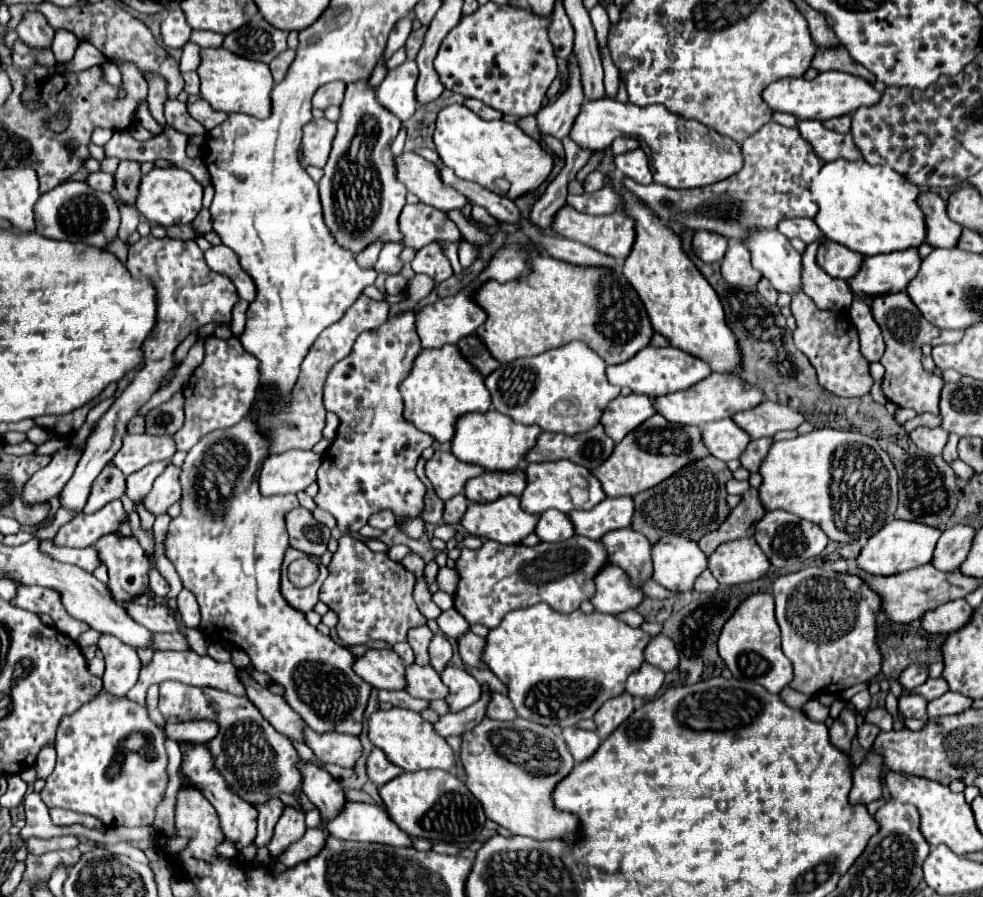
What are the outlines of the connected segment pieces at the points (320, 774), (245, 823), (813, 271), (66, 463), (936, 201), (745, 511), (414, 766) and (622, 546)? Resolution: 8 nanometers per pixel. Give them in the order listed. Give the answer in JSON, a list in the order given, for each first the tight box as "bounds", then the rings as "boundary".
[{"bounds":[296,760,346,820],"boundary":[[[298,760],[296,768],[302,776],[302,792],[320,810],[322,820],[330,818],[332,814],[336,814],[336,810],[340,810],[340,806],[344,806],[346,798],[340,782],[334,780],[324,768],[304,760]]]},{"bounds":[180,742,256,850],"boundary":[[[180,742],[180,750],[182,750],[182,764],[180,764],[180,774],[184,774],[204,796],[206,800],[216,808],[216,814],[220,818],[220,826],[222,832],[226,836],[226,840],[232,840],[238,844],[238,850],[252,844],[256,838],[256,808],[242,800],[236,792],[232,792],[224,780],[224,776],[216,770],[214,766],[214,758],[208,750],[206,744],[192,744],[192,742]]]},{"bounds":[802,242,852,310],"boundary":[[[812,242],[802,252],[802,288],[804,294],[808,294],[816,306],[826,310],[848,310],[852,304],[852,292],[848,282],[840,282],[838,278],[828,276],[818,264],[816,264],[816,248],[820,242]]]},{"bounds":[22,446,82,504],"boundary":[[[68,446],[58,450],[50,464],[44,466],[42,470],[38,470],[26,484],[22,490],[22,502],[24,504],[36,504],[36,502],[48,502],[50,498],[58,496],[60,490],[66,486],[66,482],[72,478],[72,470],[76,468],[78,456],[82,452]]]},{"bounds":[918,192,962,248],"boundary":[[[920,192],[918,196],[918,206],[924,212],[924,222],[926,222],[926,242],[934,248],[954,248],[956,246],[956,238],[960,236],[962,228],[956,226],[956,222],[952,222],[946,214],[946,202],[936,194],[936,192]]]},{"bounds":[700,488,766,556],"boundary":[[[750,488],[748,492],[742,494],[742,502],[736,508],[732,508],[728,522],[724,522],[724,526],[720,526],[720,530],[706,534],[700,540],[700,548],[704,550],[704,554],[710,556],[720,544],[724,544],[728,540],[754,536],[754,526],[764,516],[764,512],[766,510],[758,498],[758,490]]]},{"bounds":[368,708,454,772],"boundary":[[[392,708],[392,710],[376,710],[368,718],[368,738],[372,746],[380,748],[386,758],[400,766],[404,772],[416,772],[424,768],[454,768],[454,752],[448,746],[448,742],[438,736],[430,722],[426,722],[418,712],[404,710],[404,708]]]},{"bounds":[600,528,652,588],"boundary":[[[632,528],[614,530],[604,534],[600,542],[606,548],[608,562],[620,566],[630,576],[630,584],[634,588],[642,588],[642,584],[652,578],[652,544],[644,538],[644,534],[634,532]]]}]

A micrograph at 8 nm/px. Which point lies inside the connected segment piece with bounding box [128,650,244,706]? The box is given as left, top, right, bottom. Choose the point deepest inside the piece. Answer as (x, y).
(185, 666)

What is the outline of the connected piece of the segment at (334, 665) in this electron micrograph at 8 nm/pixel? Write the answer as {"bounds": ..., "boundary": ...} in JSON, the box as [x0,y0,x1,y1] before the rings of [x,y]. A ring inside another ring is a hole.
{"bounds":[164,410,370,736],"boundary":[[[254,410],[242,420],[238,422],[236,426],[232,428],[226,428],[226,430],[214,430],[212,434],[206,434],[186,456],[184,460],[184,470],[182,470],[182,514],[178,518],[174,518],[170,522],[170,528],[168,528],[168,534],[166,534],[166,540],[164,540],[164,554],[166,558],[174,564],[174,568],[178,570],[180,578],[182,578],[182,584],[184,588],[188,588],[198,604],[200,604],[200,614],[202,614],[202,624],[200,624],[200,630],[212,640],[212,642],[228,642],[228,644],[234,644],[236,648],[242,648],[248,652],[250,660],[252,660],[252,666],[258,670],[258,672],[264,672],[268,674],[274,682],[280,682],[284,688],[286,688],[286,702],[292,706],[292,710],[296,710],[300,714],[300,718],[316,732],[344,732],[344,734],[352,734],[352,736],[358,736],[360,730],[362,730],[362,712],[366,708],[366,702],[368,702],[368,696],[370,696],[370,686],[354,674],[352,670],[352,662],[356,660],[350,650],[346,646],[340,646],[336,644],[330,636],[322,636],[314,626],[310,626],[304,618],[304,614],[300,614],[298,610],[292,610],[286,606],[282,594],[280,594],[280,568],[282,568],[282,560],[284,560],[284,552],[288,548],[288,532],[286,532],[286,526],[284,526],[284,514],[298,504],[298,498],[294,494],[284,494],[284,496],[262,496],[260,490],[258,490],[258,482],[256,482],[256,472],[258,472],[258,466],[262,466],[264,458],[268,458],[268,440],[256,430],[256,414]]]}

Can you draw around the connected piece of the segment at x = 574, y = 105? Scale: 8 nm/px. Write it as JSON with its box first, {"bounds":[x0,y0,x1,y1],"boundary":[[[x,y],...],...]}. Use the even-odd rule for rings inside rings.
{"bounds":[536,56,584,140],"boundary":[[[570,56],[568,88],[562,92],[562,96],[558,96],[558,100],[544,106],[536,114],[540,140],[544,140],[546,136],[554,136],[558,140],[568,136],[568,130],[572,128],[572,118],[576,118],[576,110],[580,110],[580,102],[584,102],[580,72],[576,66],[576,58]]]}

